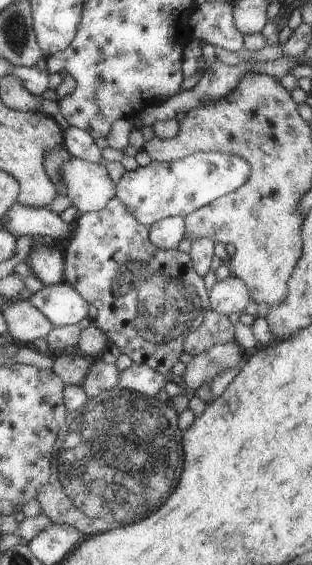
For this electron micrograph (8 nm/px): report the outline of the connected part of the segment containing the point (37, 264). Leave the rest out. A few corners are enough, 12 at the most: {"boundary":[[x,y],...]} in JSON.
{"boundary":[[35,243],[26,262],[44,285],[64,281],[61,250]]}

